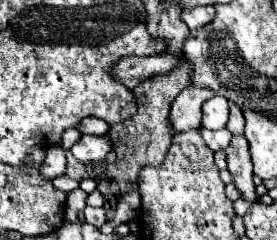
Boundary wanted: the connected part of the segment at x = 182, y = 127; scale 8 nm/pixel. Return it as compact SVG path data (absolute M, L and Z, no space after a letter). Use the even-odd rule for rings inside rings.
M186 87L172 103L170 109L170 131L172 135L184 133L190 129L200 129L202 103L214 97L214 91L206 87Z

